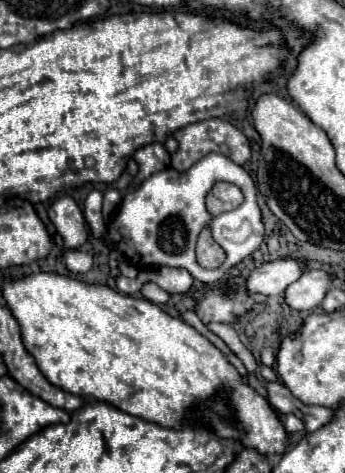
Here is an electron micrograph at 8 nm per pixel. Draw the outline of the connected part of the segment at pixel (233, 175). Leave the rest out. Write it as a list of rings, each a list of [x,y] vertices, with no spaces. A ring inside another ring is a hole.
[[[209,153],[205,159],[197,161],[189,171],[173,171],[173,167],[165,171],[153,173],[149,179],[143,181],[141,187],[135,191],[127,193],[120,203],[115,221],[109,223],[107,227],[107,237],[111,241],[111,247],[125,253],[127,261],[135,265],[137,269],[147,269],[149,265],[167,265],[167,267],[183,267],[187,269],[195,279],[199,279],[205,285],[213,285],[221,279],[225,279],[225,273],[249,257],[255,249],[259,249],[263,241],[263,223],[261,217],[253,219],[253,203],[257,207],[257,201],[253,197],[253,179],[251,175],[237,163],[233,163],[225,155]],[[217,181],[229,181],[237,185],[245,193],[245,201],[241,209],[211,217],[211,213],[205,209],[205,197],[211,191],[211,187]],[[251,219],[251,229],[227,229],[229,221],[241,223],[241,221]],[[201,227],[209,227],[211,235],[215,241],[223,247],[225,251],[225,261],[217,269],[205,269],[197,263],[195,259],[195,245],[197,245],[197,235],[201,233]]]

